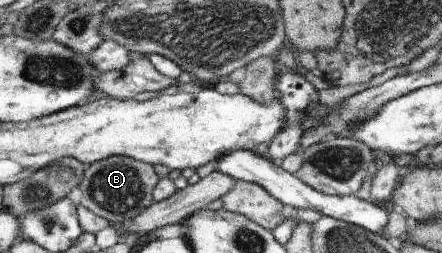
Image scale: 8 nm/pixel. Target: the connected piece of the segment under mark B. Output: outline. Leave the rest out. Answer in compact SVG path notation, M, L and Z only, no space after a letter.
M114 155L86 166L85 174L78 182L81 190L80 202L110 221L112 226L120 228L124 222L133 221L156 202L153 192L159 182L160 176L153 164L134 157Z

